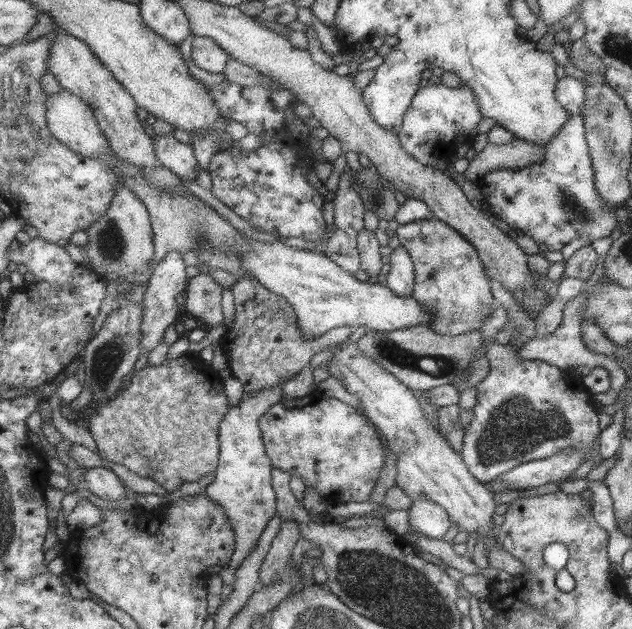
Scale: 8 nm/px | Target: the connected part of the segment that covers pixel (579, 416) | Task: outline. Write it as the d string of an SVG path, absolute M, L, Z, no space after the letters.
M501 306L482 322L483 337L488 340L484 356L489 372L474 386L473 420L464 430L460 450L465 466L484 484L517 465L556 455L569 447L577 449L586 461L591 456L591 442L599 434L597 414L577 376L540 360L516 357L514 347L495 343L496 329L507 322Z

